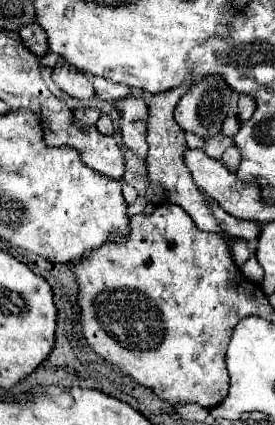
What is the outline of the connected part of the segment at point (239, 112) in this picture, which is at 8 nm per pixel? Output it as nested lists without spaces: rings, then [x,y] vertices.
[[[240,95],[238,97],[238,109],[236,109],[236,117],[240,123],[246,123],[254,113],[254,99],[248,95]]]

